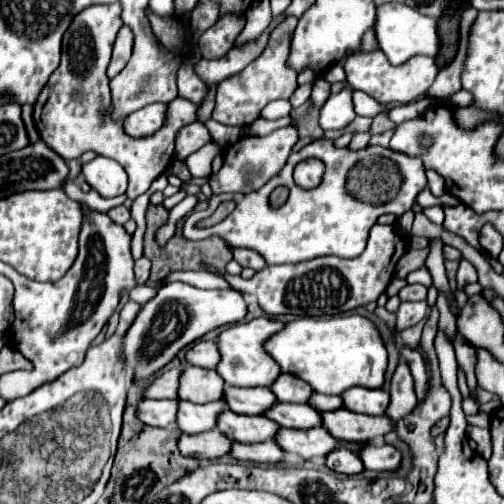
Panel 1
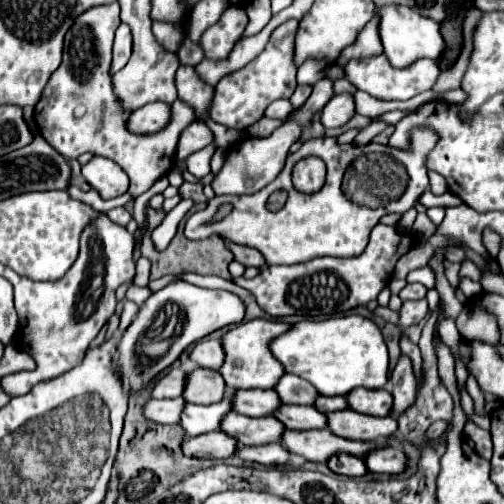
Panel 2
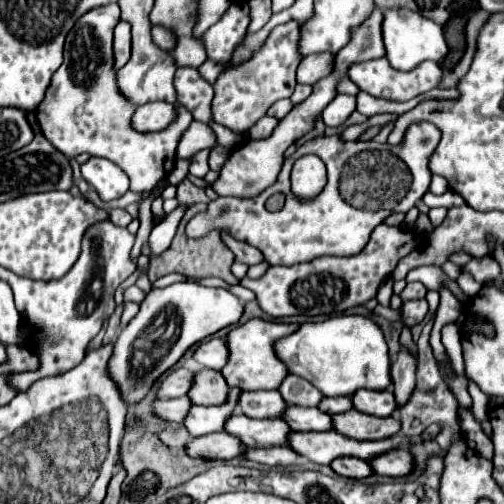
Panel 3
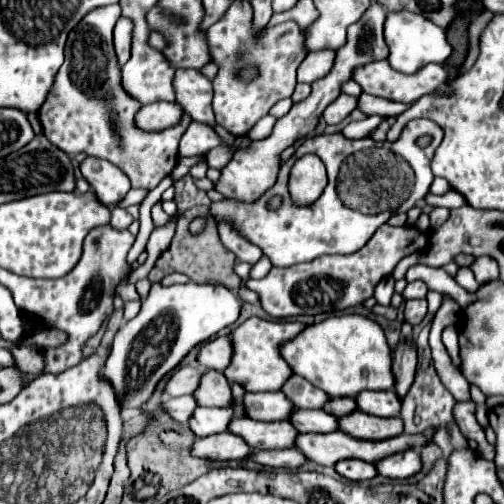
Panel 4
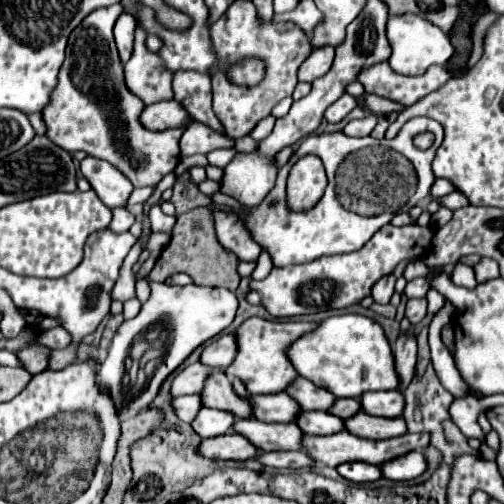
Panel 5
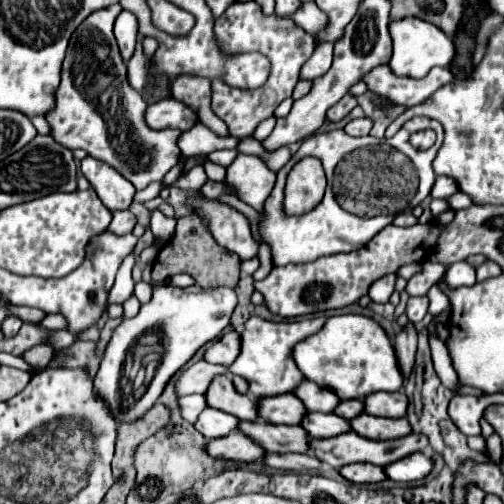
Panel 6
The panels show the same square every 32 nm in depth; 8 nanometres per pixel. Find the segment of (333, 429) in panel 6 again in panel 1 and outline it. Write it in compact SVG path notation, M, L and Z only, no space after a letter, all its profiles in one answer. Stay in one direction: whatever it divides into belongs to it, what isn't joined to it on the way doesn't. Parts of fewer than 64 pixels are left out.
M276 404L272 406L264 416L272 418L284 428L296 428L296 430L308 430L322 426L322 416L308 404Z

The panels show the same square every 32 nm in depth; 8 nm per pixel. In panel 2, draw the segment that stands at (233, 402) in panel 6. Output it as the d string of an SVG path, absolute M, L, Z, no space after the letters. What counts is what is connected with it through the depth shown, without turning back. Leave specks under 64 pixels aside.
M198 368L192 374L188 374L186 390L182 396L186 398L186 402L192 404L214 404L224 398L224 390L226 384L220 372Z

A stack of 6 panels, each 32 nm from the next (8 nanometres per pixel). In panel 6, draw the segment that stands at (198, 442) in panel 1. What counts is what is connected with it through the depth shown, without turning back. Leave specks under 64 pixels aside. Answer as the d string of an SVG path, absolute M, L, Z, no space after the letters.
M232 432L224 438L210 440L208 454L214 458L236 460L236 462L258 462L266 456L266 450L244 432Z

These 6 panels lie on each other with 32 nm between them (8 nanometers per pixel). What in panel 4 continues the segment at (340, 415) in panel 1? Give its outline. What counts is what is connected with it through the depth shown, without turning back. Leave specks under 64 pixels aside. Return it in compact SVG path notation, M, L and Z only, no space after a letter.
M352 412L350 416L338 418L340 430L362 440L386 440L404 432L400 418L378 418L364 412Z

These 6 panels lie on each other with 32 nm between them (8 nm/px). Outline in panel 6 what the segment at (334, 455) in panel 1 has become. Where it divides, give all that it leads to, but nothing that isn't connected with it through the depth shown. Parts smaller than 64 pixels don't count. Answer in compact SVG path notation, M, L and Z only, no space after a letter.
M348 464L340 470L340 474L354 484L376 484L386 480L384 468L374 464Z

